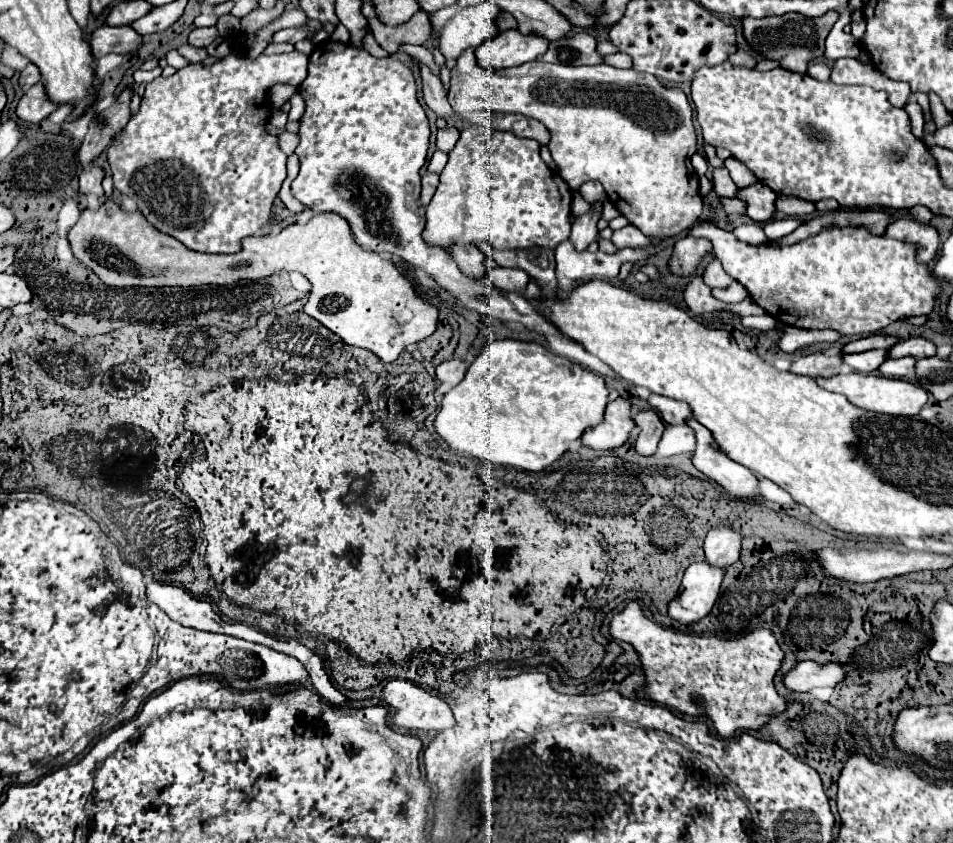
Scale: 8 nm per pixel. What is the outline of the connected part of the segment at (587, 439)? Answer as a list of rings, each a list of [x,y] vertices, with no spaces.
[[[618,397],[606,405],[602,423],[584,431],[582,443],[592,449],[616,449],[626,443],[634,425],[630,417],[630,399]]]

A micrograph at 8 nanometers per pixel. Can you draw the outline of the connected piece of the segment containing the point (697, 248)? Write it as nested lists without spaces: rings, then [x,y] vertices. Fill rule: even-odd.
[[[686,235],[676,241],[674,253],[670,259],[670,269],[676,275],[692,275],[702,261],[704,255],[710,255],[712,247],[706,239],[696,239],[692,235]]]

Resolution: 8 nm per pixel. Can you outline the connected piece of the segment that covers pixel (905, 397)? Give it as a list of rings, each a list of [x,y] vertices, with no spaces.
[[[848,371],[848,373],[838,373],[832,377],[816,377],[816,383],[832,393],[842,393],[854,403],[856,407],[876,411],[876,413],[886,413],[886,415],[918,415],[920,409],[928,401],[928,391],[908,383],[904,379],[888,379],[876,373],[858,373],[858,371]]]

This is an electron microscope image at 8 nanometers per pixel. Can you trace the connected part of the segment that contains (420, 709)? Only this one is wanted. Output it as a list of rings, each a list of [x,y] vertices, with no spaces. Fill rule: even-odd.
[[[390,681],[384,687],[382,699],[396,711],[392,723],[402,729],[442,731],[456,725],[452,709],[446,701],[410,681]]]

